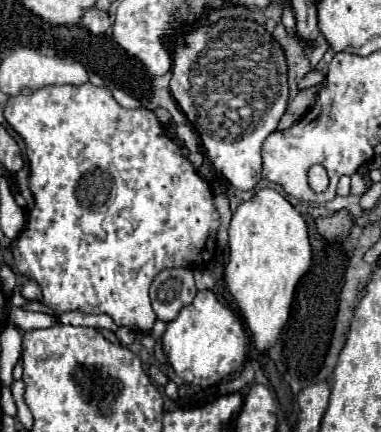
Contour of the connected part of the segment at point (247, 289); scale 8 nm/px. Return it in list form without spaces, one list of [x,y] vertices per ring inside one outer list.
[[[265,187],[257,189],[251,199],[243,201],[237,211],[233,213],[231,225],[229,225],[229,265],[225,269],[225,283],[229,293],[235,297],[247,327],[253,333],[253,343],[259,351],[267,351],[279,337],[283,325],[289,319],[291,301],[295,293],[295,285],[299,279],[307,273],[311,267],[311,243],[309,243],[309,231],[307,223],[301,217],[301,213],[275,189]]]

